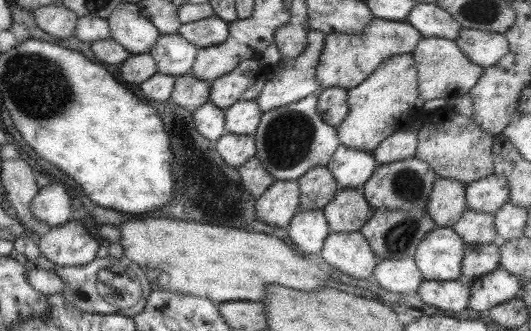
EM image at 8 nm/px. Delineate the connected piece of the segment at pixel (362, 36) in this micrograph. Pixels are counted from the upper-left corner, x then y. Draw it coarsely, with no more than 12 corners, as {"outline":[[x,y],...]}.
{"outline":[[374,17],[358,34],[325,34],[318,91],[346,90],[421,34]]}

